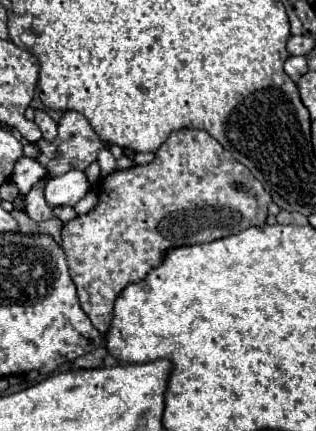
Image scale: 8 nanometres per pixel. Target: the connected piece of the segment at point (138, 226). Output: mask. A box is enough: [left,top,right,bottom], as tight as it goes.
[61,128,271,336]

